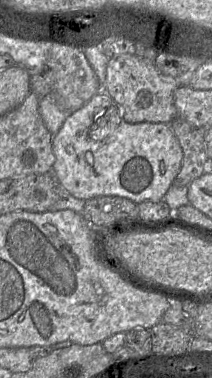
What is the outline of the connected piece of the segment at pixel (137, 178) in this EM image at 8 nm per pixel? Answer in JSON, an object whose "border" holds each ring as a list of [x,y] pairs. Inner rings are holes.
{"border":[[[105,91],[96,93],[66,118],[59,131],[53,135],[52,151],[55,155],[52,172],[60,185],[75,198],[88,200],[99,196],[120,196],[137,204],[144,200],[162,200],[183,160],[182,148],[170,123],[127,122],[122,118],[121,109]],[[101,117],[107,117],[109,135],[101,141],[94,141],[89,137],[89,131],[93,123]]]}

